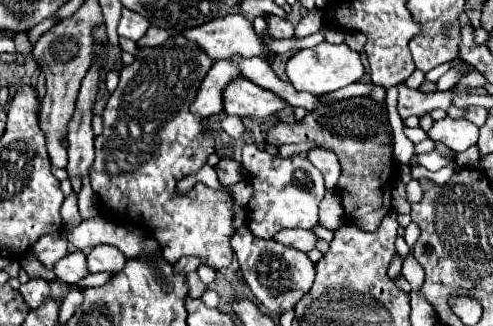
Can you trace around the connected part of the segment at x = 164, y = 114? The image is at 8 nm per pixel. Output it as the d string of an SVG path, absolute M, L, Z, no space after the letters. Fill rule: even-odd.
M178 35L174 41L166 41L158 47L144 47L136 61L120 71L120 83L110 95L104 109L104 133L94 139L96 159L90 167L90 183L94 193L104 205L104 213L116 221L138 219L138 227L152 231L154 239L160 243L164 259L176 263L180 257L200 257L208 267L220 271L230 267L234 251L230 247L230 237L234 235L234 201L228 193L210 189L204 183L196 183L188 193L178 195L176 185L184 177L200 171L206 165L210 153L214 153L214 139L210 131L204 131L202 117L190 113L190 101L196 95L198 83L204 79L206 71L212 67L212 59L192 41Z

